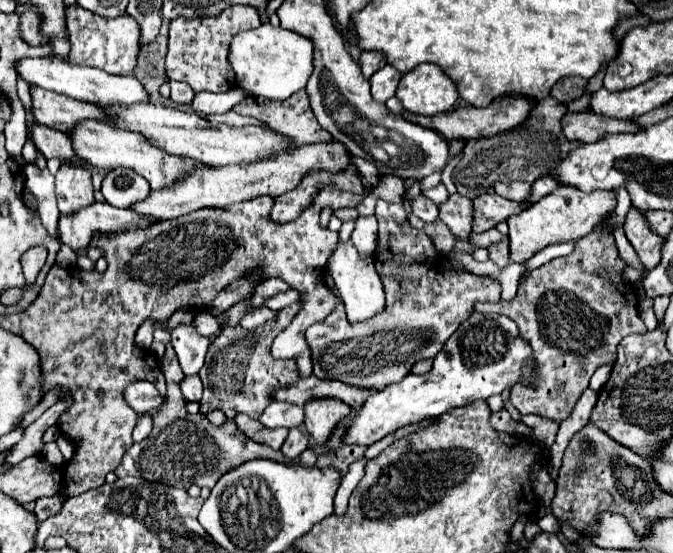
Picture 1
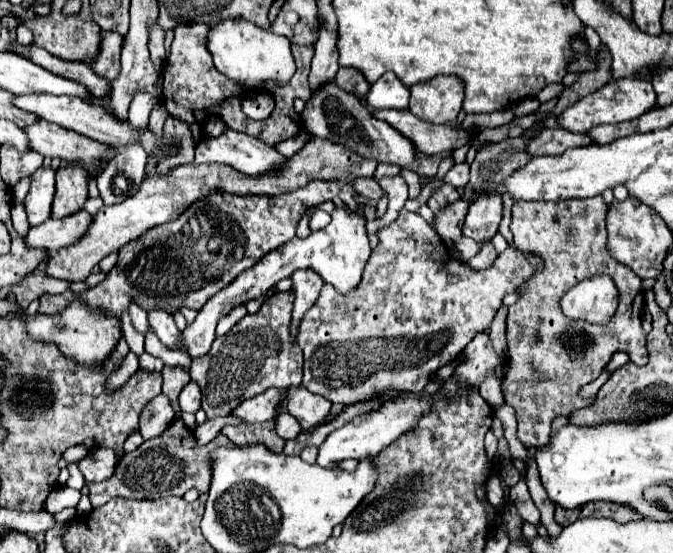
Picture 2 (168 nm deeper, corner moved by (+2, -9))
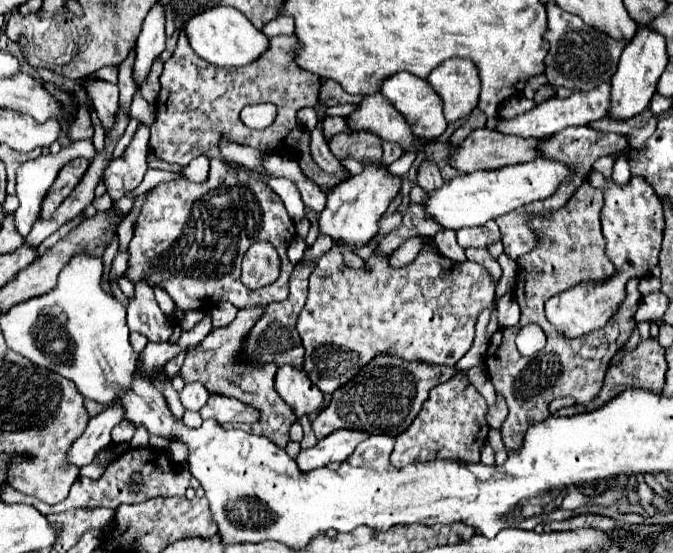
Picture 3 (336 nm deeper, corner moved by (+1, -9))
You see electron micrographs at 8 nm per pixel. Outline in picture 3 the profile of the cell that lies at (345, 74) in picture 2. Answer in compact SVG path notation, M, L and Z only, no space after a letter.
M321 81L321 89L319 89L319 103L333 107L333 105L343 105L343 103L359 103L359 97L353 97L349 93L345 93L339 83L335 81Z

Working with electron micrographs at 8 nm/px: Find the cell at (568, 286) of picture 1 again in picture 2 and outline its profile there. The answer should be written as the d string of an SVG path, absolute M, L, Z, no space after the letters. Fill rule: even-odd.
M600 195L594 199L566 199L562 203L542 203L542 201L518 201L512 207L512 233L518 249L534 251L544 259L544 269L536 271L532 279L522 285L522 299L510 307L506 317L506 337L510 349L510 369L502 387L504 401L510 403L518 419L518 439L526 447L544 447L550 441L552 421L560 415L568 417L572 411L588 407L590 401L578 397L578 389L594 381L604 365L616 351L626 351L633 363L643 366L648 362L648 353L644 349L644 331L640 325L640 313L644 311L644 291L638 275L624 263L616 261L610 251L606 251L608 233L606 233L606 213L608 207ZM594 275L608 275L618 289L618 309L606 325L590 325L584 321L574 321L564 315L560 299L576 283L590 279Z

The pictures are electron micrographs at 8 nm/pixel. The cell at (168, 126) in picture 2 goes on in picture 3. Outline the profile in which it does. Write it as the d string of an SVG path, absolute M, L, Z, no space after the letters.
M145 193L145 195L141 195L141 197L135 199L133 211L131 211L131 213L127 215L127 219L117 227L117 235L119 235L119 251L125 251L127 245L129 245L129 241L131 241L131 237L133 237L133 227L135 227L135 219L137 219L139 209L141 209L141 203L143 203L143 199L147 199L147 195L149 195L149 193Z

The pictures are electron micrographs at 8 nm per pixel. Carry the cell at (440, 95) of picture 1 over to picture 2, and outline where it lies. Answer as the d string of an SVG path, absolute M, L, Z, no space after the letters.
M444 75L410 87L410 113L430 123L450 123L462 109L464 87L458 77Z

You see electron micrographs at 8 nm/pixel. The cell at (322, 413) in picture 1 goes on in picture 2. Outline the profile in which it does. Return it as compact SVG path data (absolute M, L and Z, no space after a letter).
M290 387L286 411L298 419L304 431L310 431L326 423L330 409L332 409L332 403L328 399L322 399L322 395L314 395L304 387Z

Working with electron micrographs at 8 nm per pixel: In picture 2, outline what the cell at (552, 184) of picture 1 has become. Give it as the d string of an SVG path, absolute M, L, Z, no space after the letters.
M468 237L462 239L462 241L456 241L454 245L458 247L458 251L464 261L468 261L470 258L474 257L474 255L480 251L480 247L482 247L480 243L476 243L474 239L468 239Z

